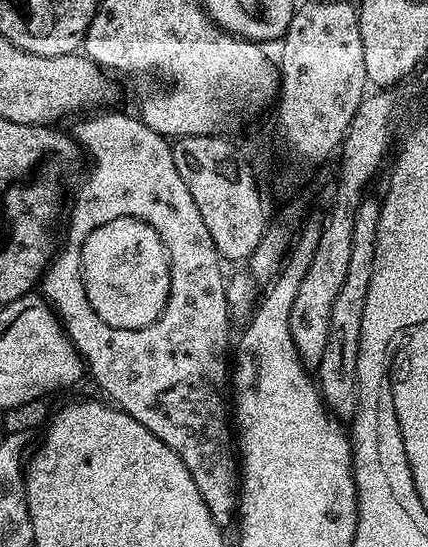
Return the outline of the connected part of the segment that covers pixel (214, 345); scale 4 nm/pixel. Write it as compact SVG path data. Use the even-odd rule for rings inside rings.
M105 111L86 116L89 118L79 122L77 133L75 132L78 146L93 160L93 170L77 197L73 217L82 229L81 233L85 235L113 217L134 217L146 221L158 233L169 256L169 301L158 320L142 329L121 330L108 326L88 301L81 271L82 242L77 239L56 250L39 282L39 289L56 311L69 342L77 348L77 353L85 362L88 376L93 376L94 383L106 393L104 396L112 404L131 415L131 419L143 423L143 427L147 427L151 435L167 443L171 451L181 456L183 467L191 471L191 479L195 479L195 487L199 487L199 495L203 495L203 503L207 503L215 523L225 527L232 517L234 520L235 510L239 505L239 457L235 452L231 405L227 400L231 369L230 366L225 366L225 352L228 349L230 352L231 349L231 312L225 294L226 278L223 275L221 277L223 261L217 254L215 243L203 223L203 216L199 215L191 192L176 170L170 142L151 131L151 127L141 122L140 116L128 117L125 113L101 112Z

